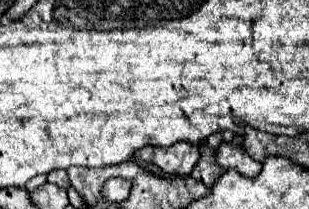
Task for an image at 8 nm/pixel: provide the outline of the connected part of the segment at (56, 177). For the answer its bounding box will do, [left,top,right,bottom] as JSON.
[47,170,69,188]

